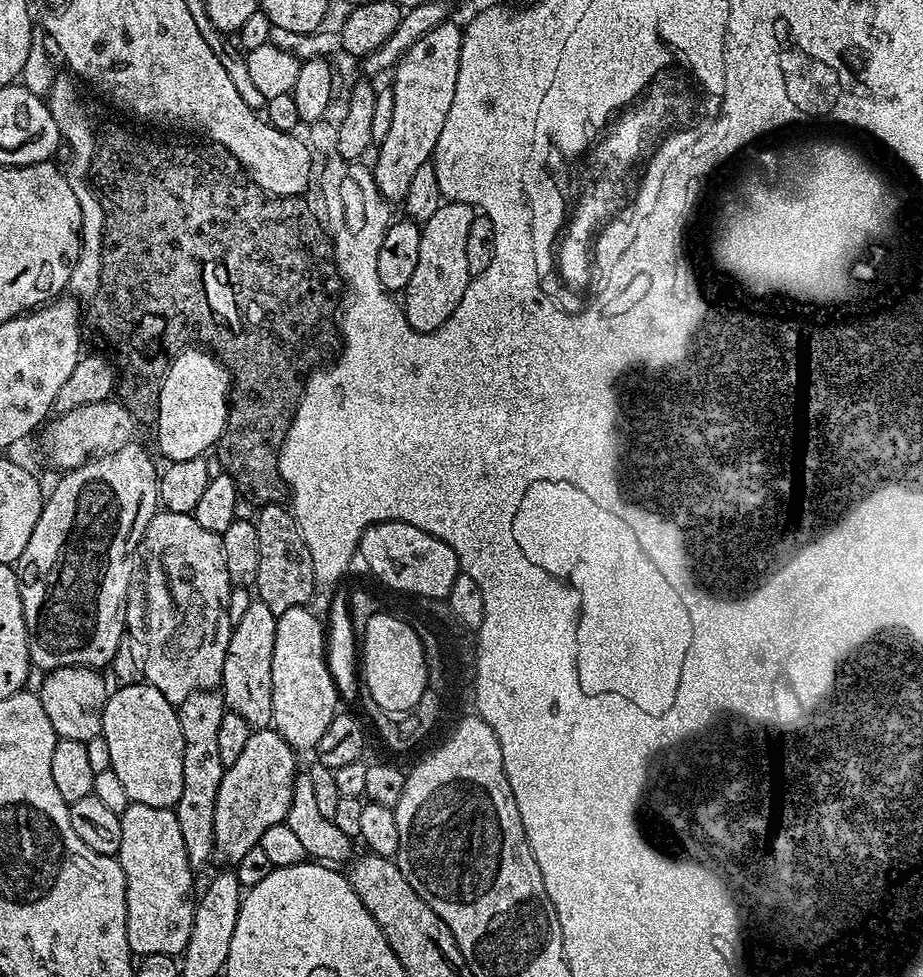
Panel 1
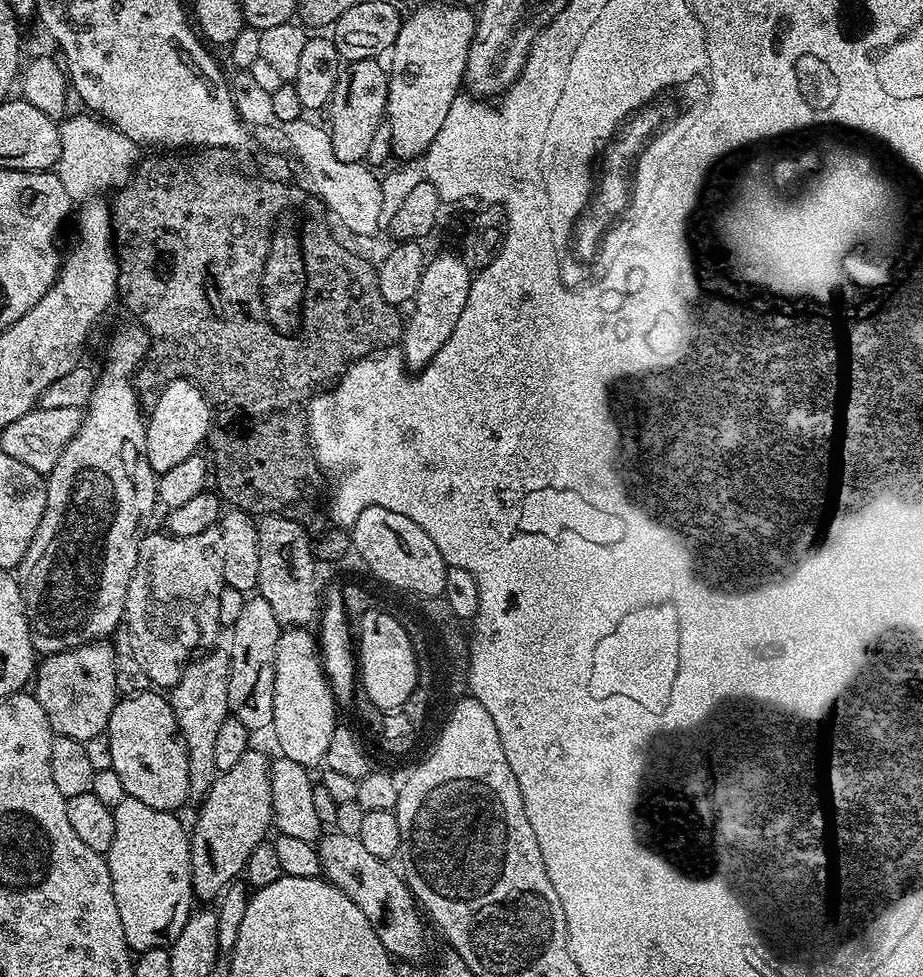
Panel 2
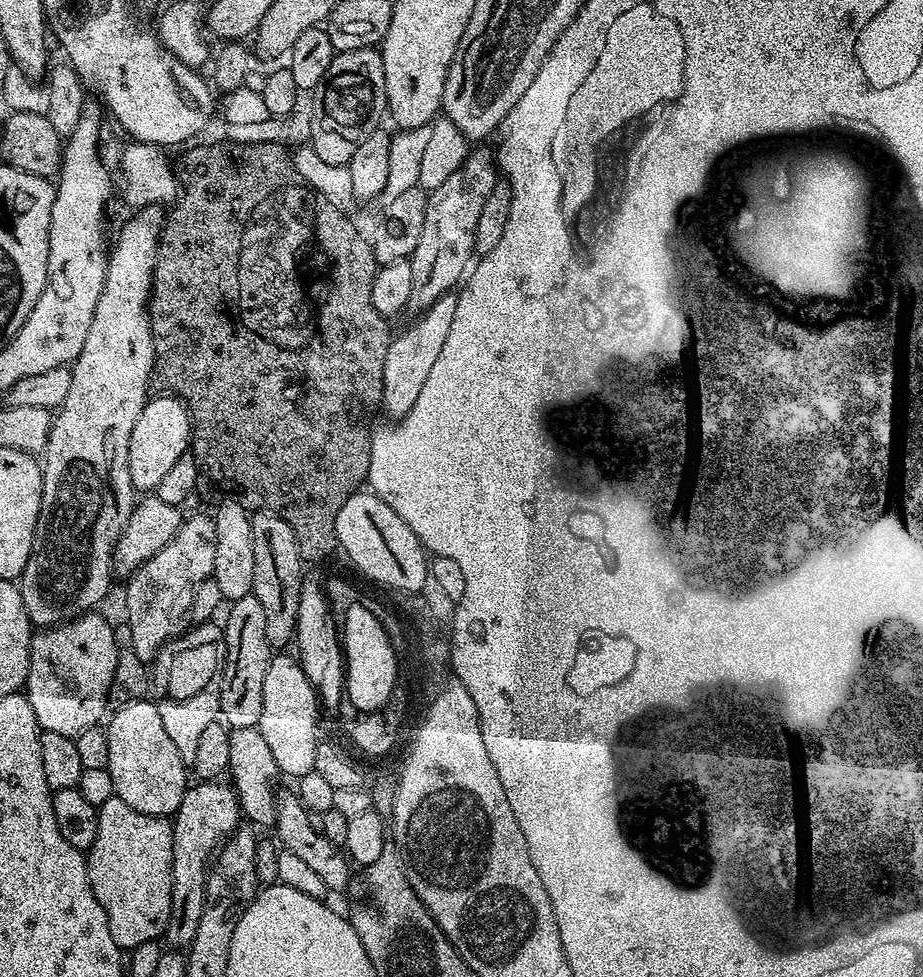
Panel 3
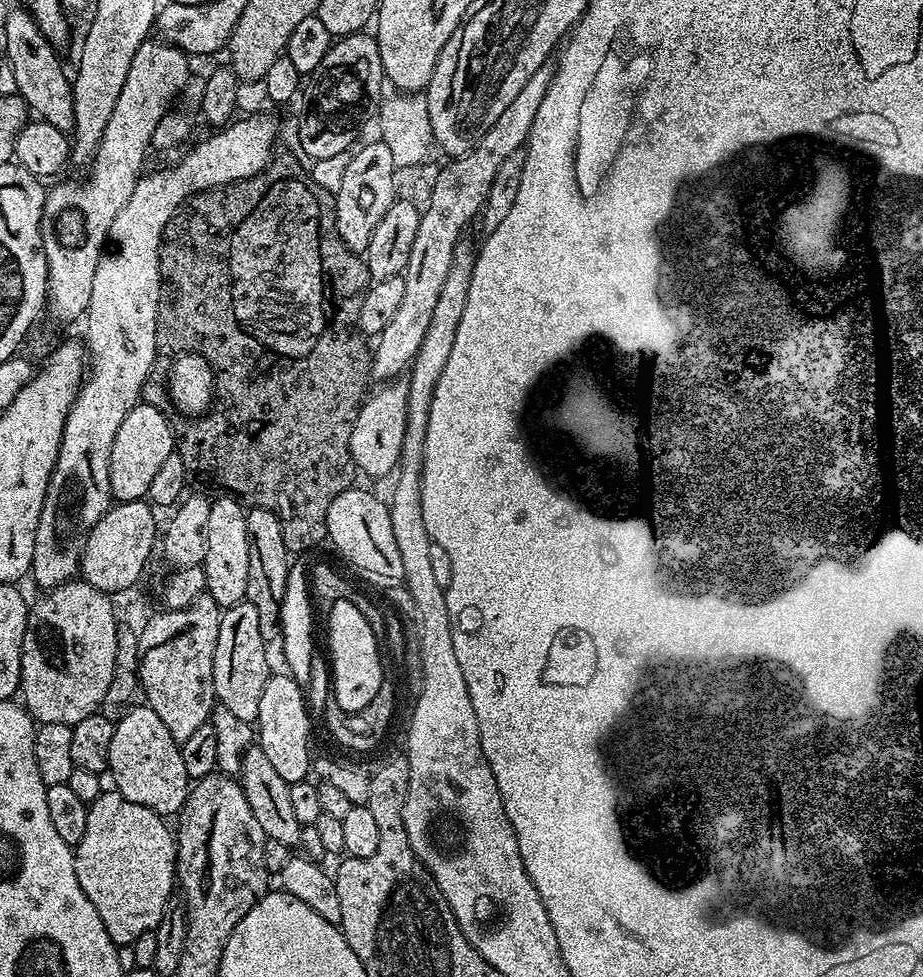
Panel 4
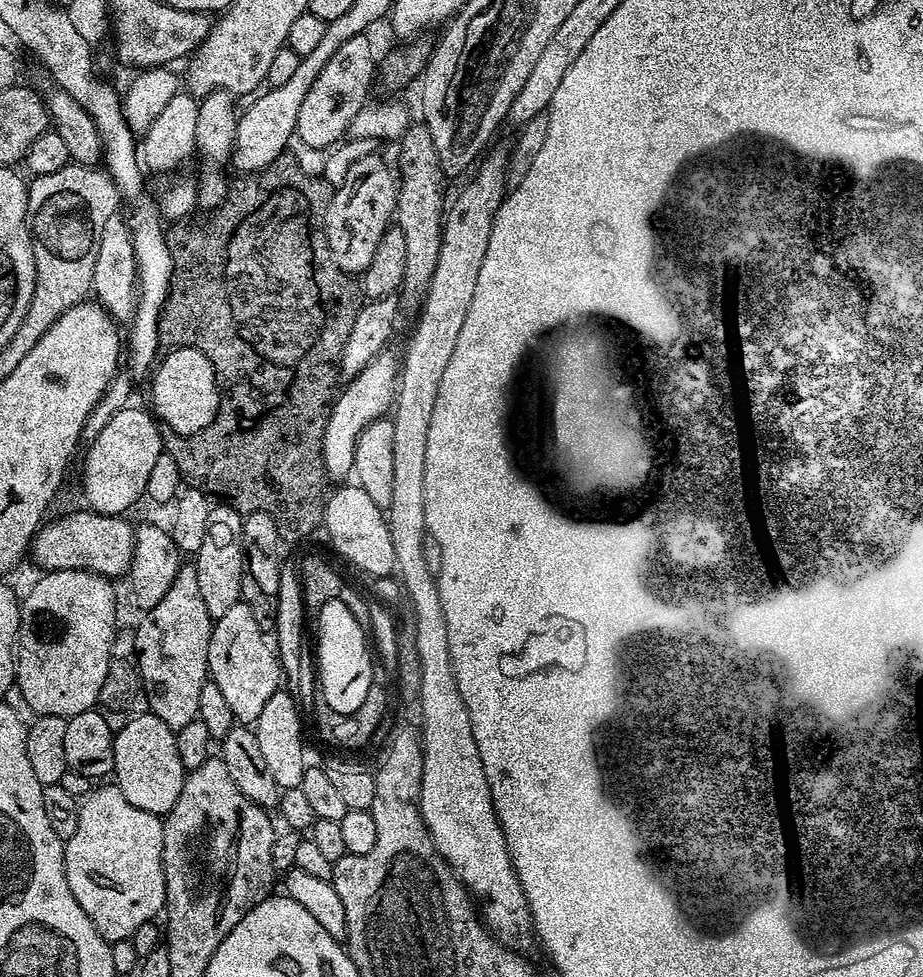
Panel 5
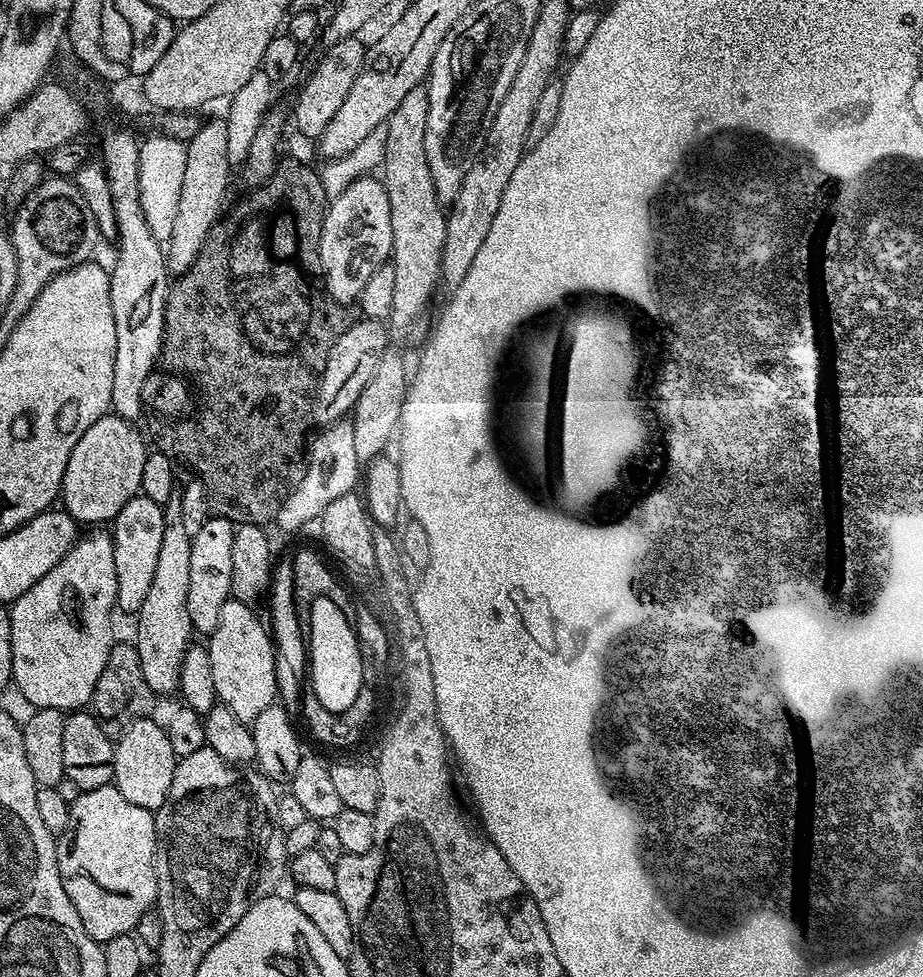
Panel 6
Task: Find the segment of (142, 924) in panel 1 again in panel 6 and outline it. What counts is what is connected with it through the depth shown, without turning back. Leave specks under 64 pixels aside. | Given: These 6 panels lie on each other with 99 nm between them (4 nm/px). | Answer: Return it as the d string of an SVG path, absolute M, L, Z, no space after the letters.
M115 783L103 784L89 792L81 791L75 800L71 801L72 813L68 828L58 838L56 846L56 857L58 858L58 874L62 878L62 886L66 894L70 894L70 902L74 902L74 910L78 910L78 918L82 918L82 926L86 926L86 934L90 938L107 942L112 938L118 938L119 935L126 935L135 929L136 923L146 914L156 903L156 818L153 809L134 806L122 798Z

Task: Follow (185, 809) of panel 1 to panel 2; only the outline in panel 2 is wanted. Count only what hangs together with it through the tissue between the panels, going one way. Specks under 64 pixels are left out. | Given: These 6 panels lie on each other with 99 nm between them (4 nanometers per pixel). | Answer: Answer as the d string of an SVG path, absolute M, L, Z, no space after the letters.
M208 650L188 661L180 674L180 681L170 689L172 713L176 719L178 735L188 754L188 794L192 798L203 797L218 775L214 762L214 737L226 717L228 710L228 654L227 651Z

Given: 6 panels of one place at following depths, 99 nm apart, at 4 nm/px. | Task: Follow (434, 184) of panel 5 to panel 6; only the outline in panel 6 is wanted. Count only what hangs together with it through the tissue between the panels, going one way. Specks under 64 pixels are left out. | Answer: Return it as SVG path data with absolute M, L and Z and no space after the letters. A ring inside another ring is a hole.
M427 87L410 90L410 94L398 102L398 110L394 110L388 119L386 152L382 165L386 198L390 198L390 262L394 266L394 306L386 324L391 335L400 340L407 338L408 327L423 310L436 284L438 286L442 246L446 242L446 208L434 190L430 162L426 162L426 114L430 114ZM389 343L388 349L382 354L370 382L366 382L366 390L358 394L358 402L353 406L350 419L354 426L354 450L358 454L361 465L367 466L378 456L385 455L388 443L393 443L400 427L402 402L408 393L410 368L404 361L404 352L396 345Z

